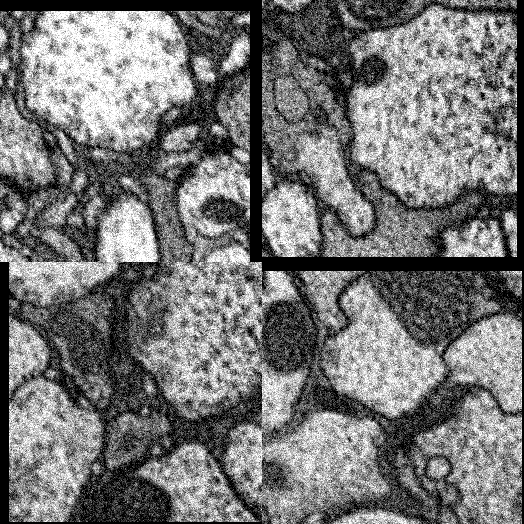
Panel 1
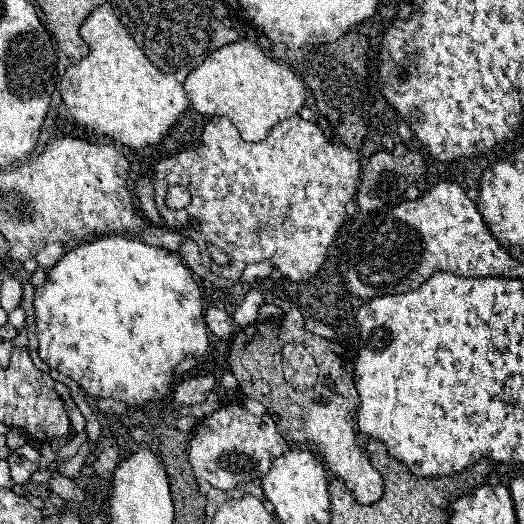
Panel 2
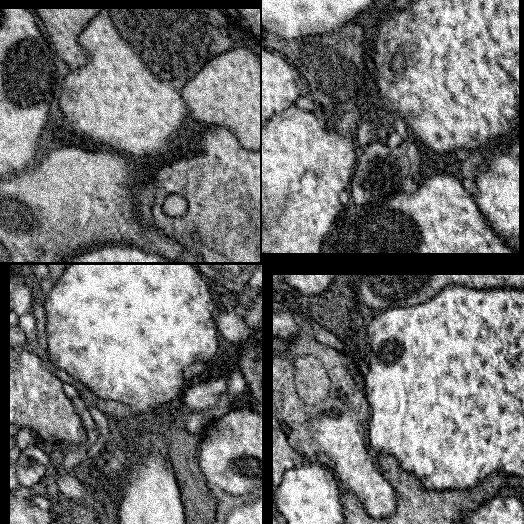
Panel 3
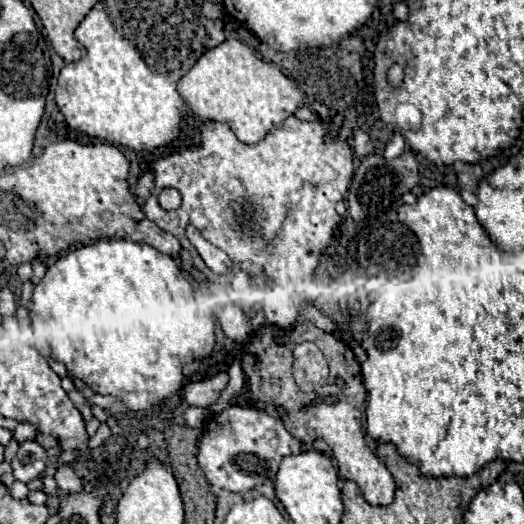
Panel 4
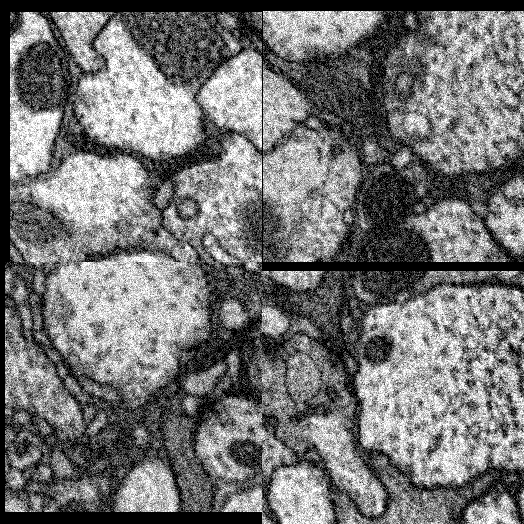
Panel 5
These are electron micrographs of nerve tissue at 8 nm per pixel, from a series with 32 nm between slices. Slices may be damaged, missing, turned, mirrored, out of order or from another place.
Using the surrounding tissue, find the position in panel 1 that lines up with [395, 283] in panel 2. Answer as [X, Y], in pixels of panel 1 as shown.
[388, 15]

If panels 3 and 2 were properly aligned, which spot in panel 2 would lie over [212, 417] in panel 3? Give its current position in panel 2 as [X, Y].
[202, 414]

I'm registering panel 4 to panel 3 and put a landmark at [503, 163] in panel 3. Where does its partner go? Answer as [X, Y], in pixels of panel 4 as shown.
[501, 175]

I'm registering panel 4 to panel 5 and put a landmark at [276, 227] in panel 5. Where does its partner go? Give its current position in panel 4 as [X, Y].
[268, 218]

